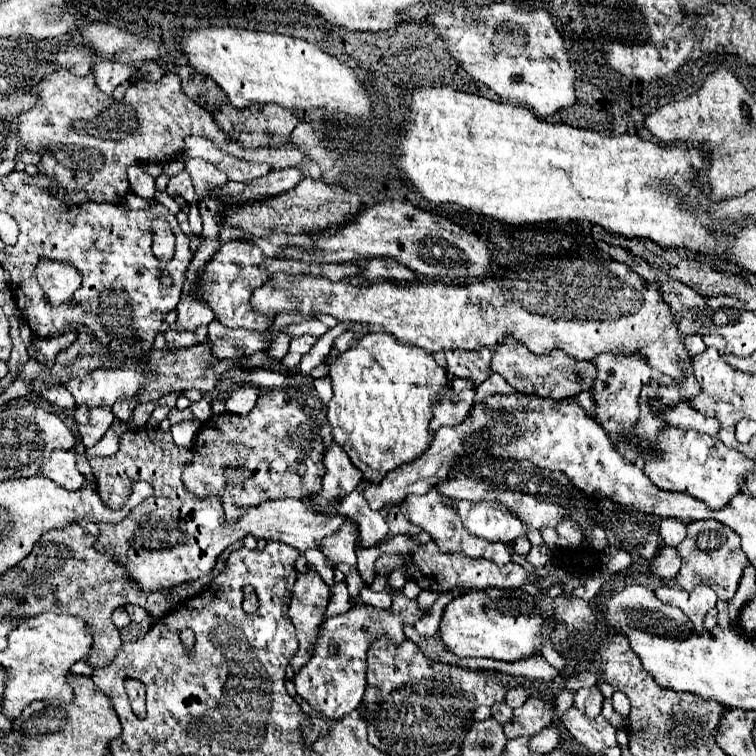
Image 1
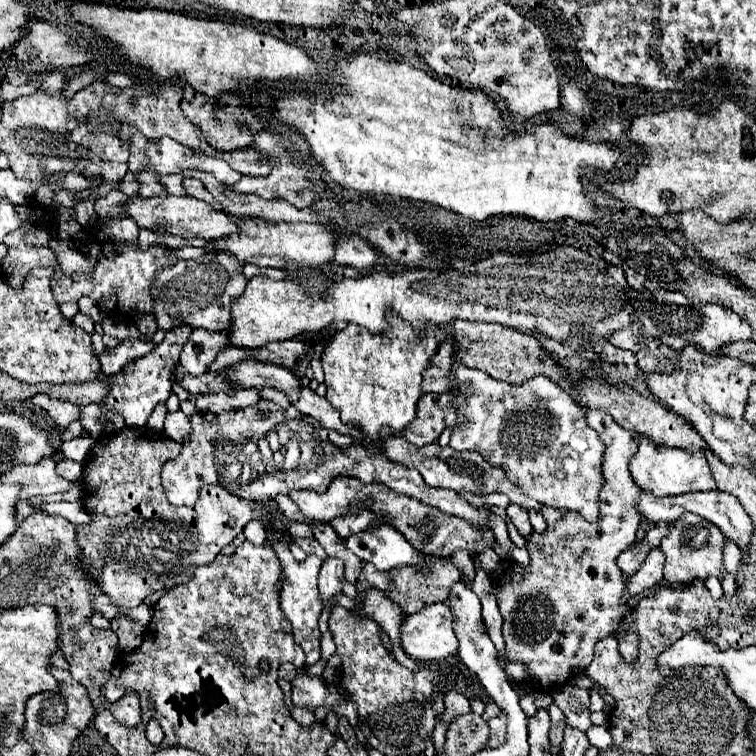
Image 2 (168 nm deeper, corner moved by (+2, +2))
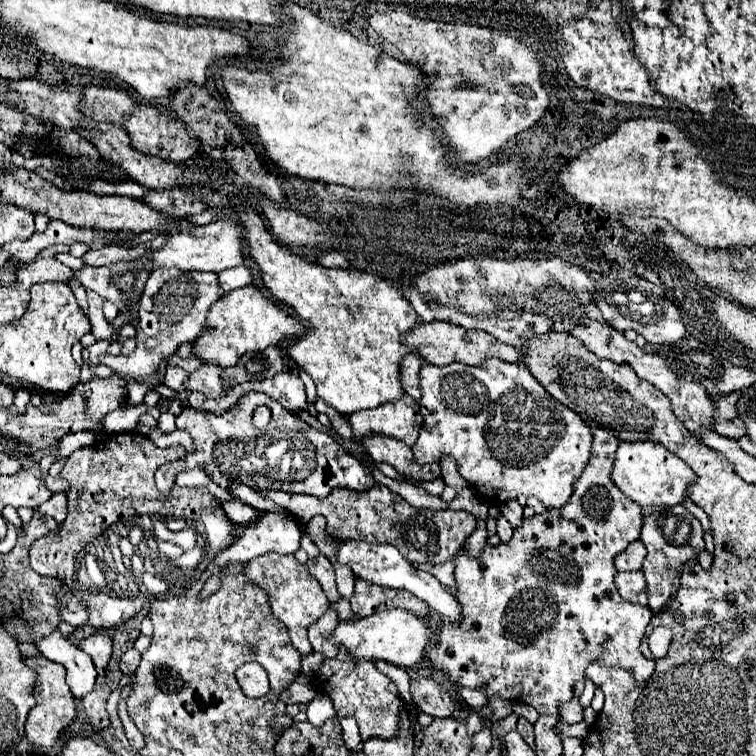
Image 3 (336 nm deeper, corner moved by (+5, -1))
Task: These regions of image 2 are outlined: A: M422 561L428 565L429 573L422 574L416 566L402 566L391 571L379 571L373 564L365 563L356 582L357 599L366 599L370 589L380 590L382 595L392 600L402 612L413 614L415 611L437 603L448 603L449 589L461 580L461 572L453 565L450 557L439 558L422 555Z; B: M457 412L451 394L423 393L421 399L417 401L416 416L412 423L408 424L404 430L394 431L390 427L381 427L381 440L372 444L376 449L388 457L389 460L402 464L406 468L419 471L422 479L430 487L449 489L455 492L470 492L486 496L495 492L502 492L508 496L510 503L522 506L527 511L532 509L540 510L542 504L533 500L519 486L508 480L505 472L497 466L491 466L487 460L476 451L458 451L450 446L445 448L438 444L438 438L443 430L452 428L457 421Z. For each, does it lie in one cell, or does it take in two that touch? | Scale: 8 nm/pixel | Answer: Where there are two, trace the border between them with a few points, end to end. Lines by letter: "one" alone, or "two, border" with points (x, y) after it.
A: one
B: two, border (381, 438), (395, 434), (402, 435), (410, 443), (420, 446), (432, 441), (437, 442)

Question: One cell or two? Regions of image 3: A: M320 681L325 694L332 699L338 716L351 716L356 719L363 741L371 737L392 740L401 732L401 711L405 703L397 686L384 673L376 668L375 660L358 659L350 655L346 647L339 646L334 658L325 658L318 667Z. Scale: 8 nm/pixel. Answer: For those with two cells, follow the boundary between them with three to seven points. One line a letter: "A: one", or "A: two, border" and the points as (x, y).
A: one

